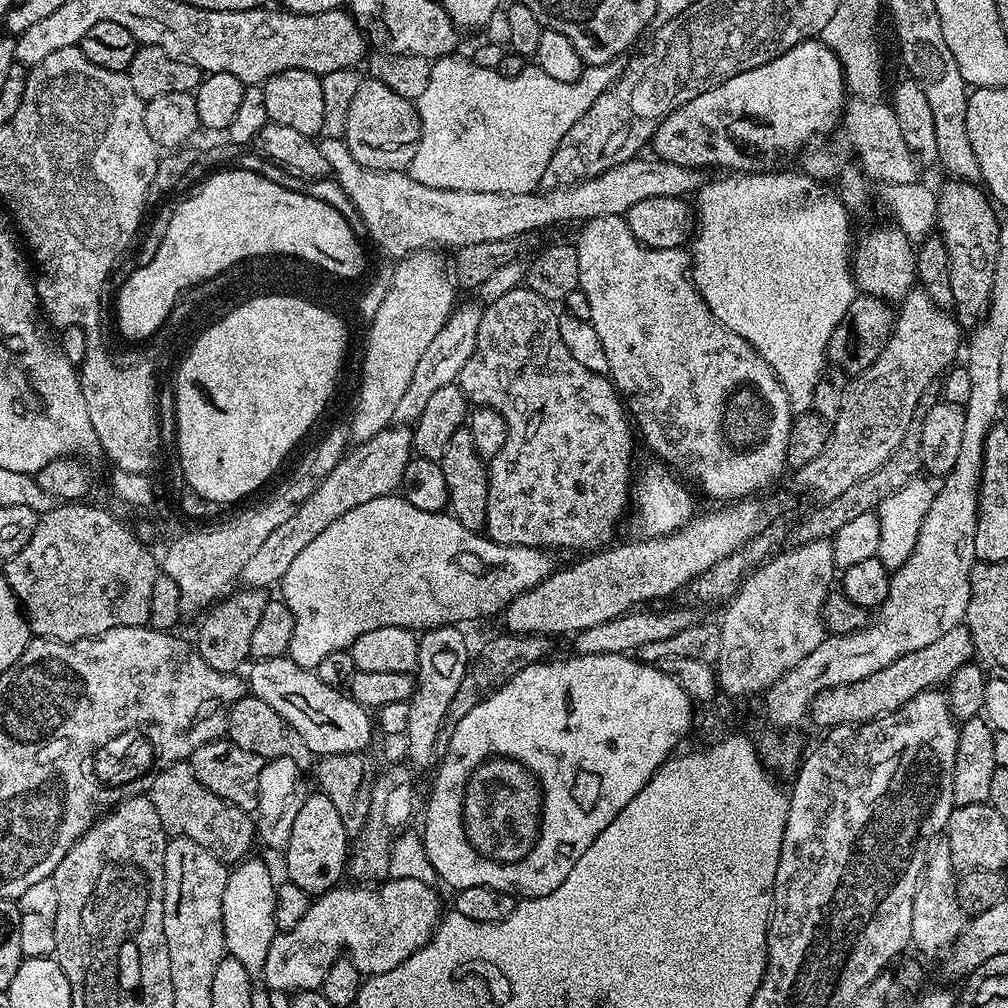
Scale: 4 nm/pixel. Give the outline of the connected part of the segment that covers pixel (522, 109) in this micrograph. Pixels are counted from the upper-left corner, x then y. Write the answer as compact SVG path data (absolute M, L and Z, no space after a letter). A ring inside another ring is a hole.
M460 54L442 56L438 60L433 60L432 69L430 70L430 83L426 85L426 91L422 94L422 98L418 98L414 102L416 113L420 116L420 141L418 142L418 150L412 159L410 175L418 182L422 182L422 186L434 186L436 188L436 182L442 182L442 190L505 192L506 194L537 191L542 174L546 170L550 158L554 158L554 150L558 150L558 142L562 142L566 130L570 130L570 126L574 126L574 122L578 122L578 118L582 118L582 114L586 114L586 110L590 110L590 106L594 106L594 102L598 97L618 79L617 69L614 69L615 67L612 64L593 64L585 67L584 73L580 75L576 83L559 84L551 80L541 68L535 66L529 66L525 72L520 72L517 76L503 76L503 71L484 69L471 59L463 60Z

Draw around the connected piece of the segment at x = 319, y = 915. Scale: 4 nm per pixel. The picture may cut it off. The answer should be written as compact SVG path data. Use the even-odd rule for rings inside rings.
M388 878L379 886L337 886L329 892L321 892L313 899L306 910L302 922L289 932L277 932L266 955L266 964L262 980L273 993L290 992L289 994L310 993L319 989L324 983L326 974L335 960L341 959L340 952L345 948L347 959L351 960L365 977L393 972L406 958L420 951L432 937L441 921L440 896L428 885L427 879Z

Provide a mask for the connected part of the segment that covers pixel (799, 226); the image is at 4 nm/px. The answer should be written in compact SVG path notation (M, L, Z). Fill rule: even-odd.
M803 171L796 172L764 172L757 178L756 184L739 184L736 180L716 180L713 184L705 183L694 196L694 239L690 244L690 279L696 285L700 296L706 302L706 306L734 334L746 338L754 350L758 350L761 358L776 371L780 385L784 387L788 395L788 402L793 413L799 414L811 409L814 402L814 386L818 378L825 370L828 359L828 343L830 334L842 322L850 302L858 294L855 280L852 279L852 249L854 247L854 231L852 232L852 220L844 201L839 195L823 192L821 185L811 176L804 175Z

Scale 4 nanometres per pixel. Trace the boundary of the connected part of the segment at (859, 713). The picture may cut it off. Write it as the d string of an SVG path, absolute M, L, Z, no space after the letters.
M967 627L946 630L946 634L942 634L942 638L937 638L935 642L930 642L930 646L922 646L922 650L914 650L914 654L906 654L890 662L890 666L878 670L878 674L870 674L870 678L822 690L822 694L812 699L810 720L820 730L836 728L840 724L865 724L868 720L877 720L887 712L898 710L910 702L910 698L935 689L940 683L943 685L951 681L954 673L969 663L973 656L972 636Z

